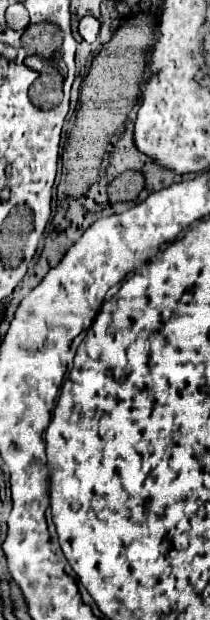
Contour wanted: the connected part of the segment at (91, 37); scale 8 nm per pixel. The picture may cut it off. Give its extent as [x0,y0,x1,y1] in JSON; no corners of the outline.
[79,17,99,43]

